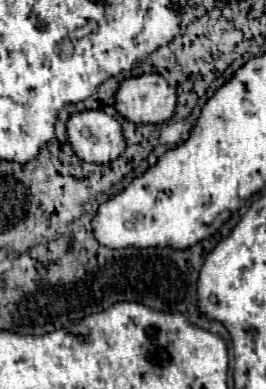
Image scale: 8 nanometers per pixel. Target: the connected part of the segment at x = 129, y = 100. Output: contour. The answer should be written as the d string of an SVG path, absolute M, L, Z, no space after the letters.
M157 73L131 77L117 89L115 107L125 119L137 125L165 123L175 113L177 89Z

